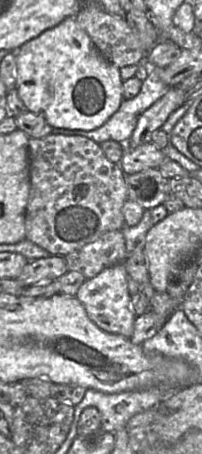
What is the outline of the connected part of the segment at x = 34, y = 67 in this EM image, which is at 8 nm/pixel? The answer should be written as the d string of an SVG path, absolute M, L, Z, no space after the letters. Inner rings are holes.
M76 16L64 19L57 26L41 33L38 37L23 44L17 51L17 83L16 89L20 99L23 101L28 111L44 116L46 122L54 129L84 130L92 131L100 128L119 109L123 97L123 80L120 76L120 68L107 60L96 48L89 35L84 31L76 20Z

